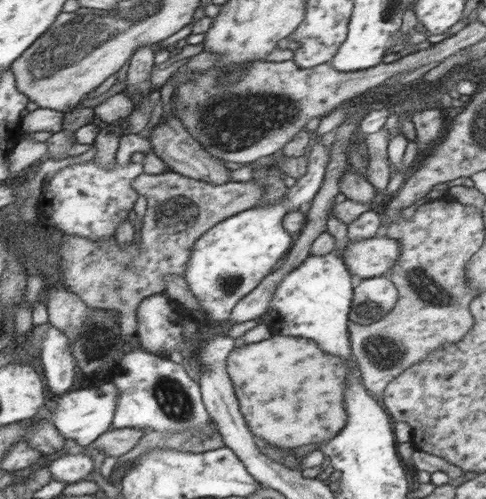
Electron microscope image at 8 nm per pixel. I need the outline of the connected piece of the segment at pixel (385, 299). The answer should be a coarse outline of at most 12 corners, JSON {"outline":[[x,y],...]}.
{"outline":[[387,277],[355,287],[352,323],[370,325],[397,303]]}

